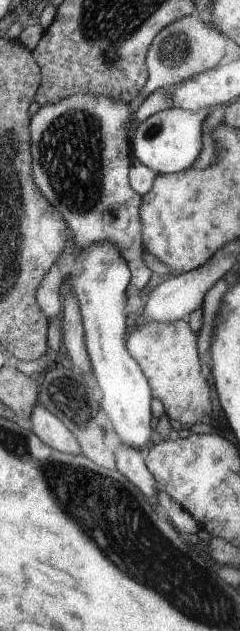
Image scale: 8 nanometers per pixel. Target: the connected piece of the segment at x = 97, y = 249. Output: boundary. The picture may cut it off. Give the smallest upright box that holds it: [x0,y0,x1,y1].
[60,242,153,451]

